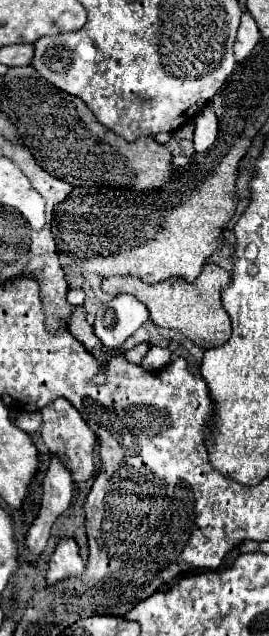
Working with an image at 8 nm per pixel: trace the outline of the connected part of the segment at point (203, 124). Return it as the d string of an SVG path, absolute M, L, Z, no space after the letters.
M207 107L201 109L195 115L195 137L193 137L195 151L205 151L207 147L211 147L217 139L217 133L219 133L217 115Z

